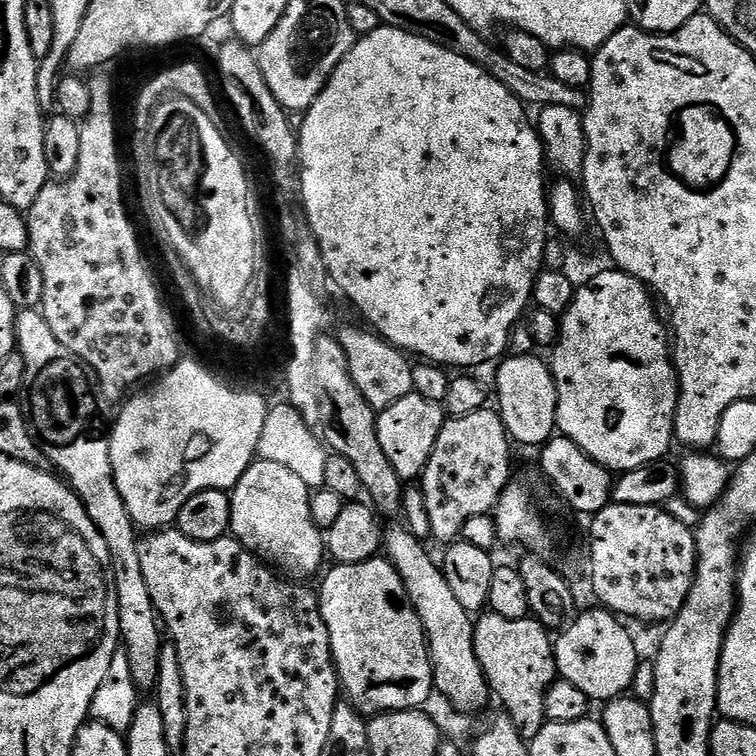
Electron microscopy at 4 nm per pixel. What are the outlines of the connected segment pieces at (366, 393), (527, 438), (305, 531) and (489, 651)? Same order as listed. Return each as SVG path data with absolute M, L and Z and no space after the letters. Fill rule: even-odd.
M344 328L338 332L338 339L346 350L346 360L350 362L350 374L354 378L354 386L362 390L362 398L366 398L366 402L370 402L370 406L374 409L387 409L413 393L413 365L408 364L409 357L401 349L389 344L375 331L364 328Z
M539 355L514 356L499 361L494 384L494 404L506 426L509 437L517 445L536 444L543 446L557 431L558 390L552 377L552 369L547 359L539 360Z
M257 458L231 489L230 499L231 531L249 552L292 578L312 576L325 567L326 536L312 520L310 490L298 474L273 460Z
M491 611L481 615L475 625L474 654L478 654L491 695L500 699L501 709L512 719L518 734L530 742L544 729L546 692L558 679L553 637L535 618L502 618Z

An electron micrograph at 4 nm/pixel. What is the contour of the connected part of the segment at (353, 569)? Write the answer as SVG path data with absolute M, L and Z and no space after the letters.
M373 558L361 564L336 564L330 568L323 573L324 581L318 587L318 595L320 613L330 634L332 660L336 663L336 675L340 677L343 695L361 714L423 709L424 703L434 696L432 660L428 656L424 627L408 600L396 567L387 558Z

